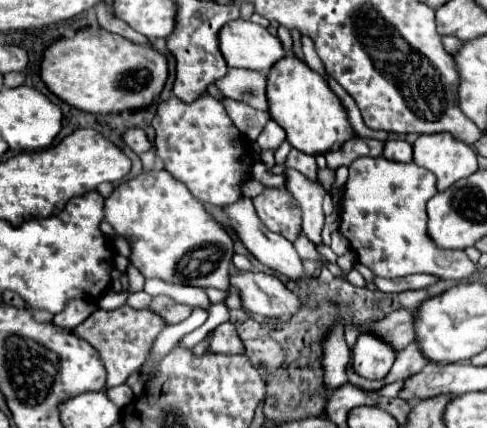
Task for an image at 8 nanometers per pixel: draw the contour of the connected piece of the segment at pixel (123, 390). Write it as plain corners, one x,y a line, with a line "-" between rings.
117,385
117,387
111,387
111,389
107,389
105,391
107,395
109,395
109,399
117,405
117,407
125,407
127,403
131,403
133,401
133,389
129,387
129,385

